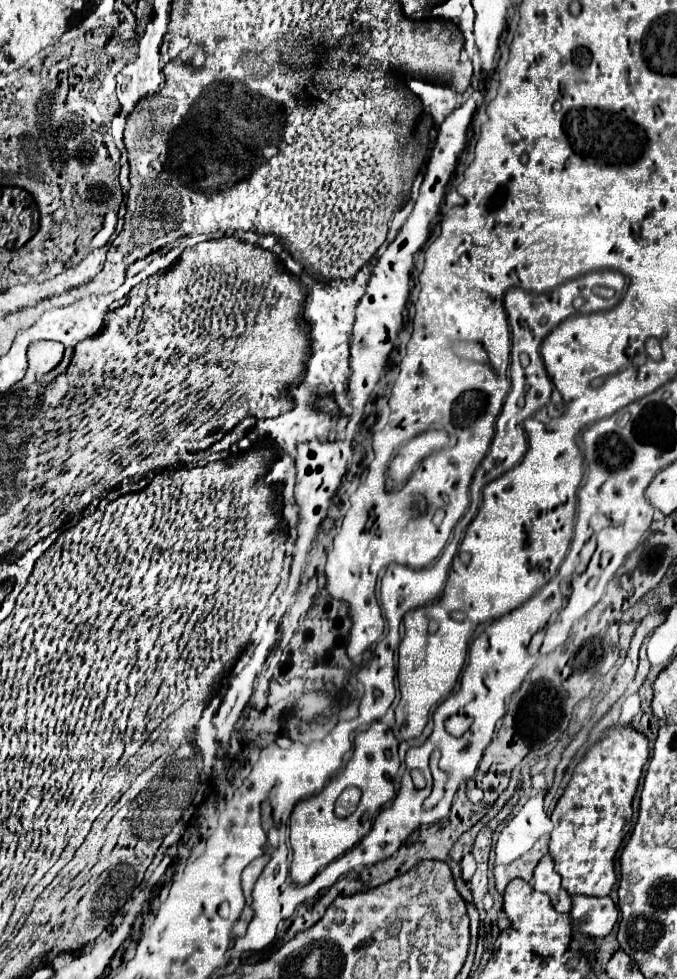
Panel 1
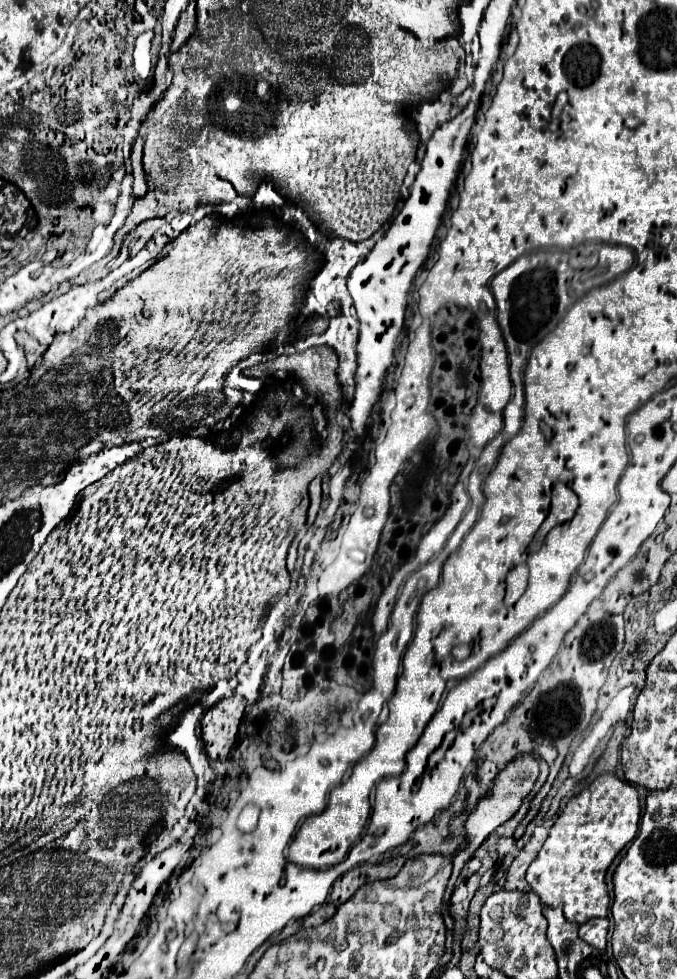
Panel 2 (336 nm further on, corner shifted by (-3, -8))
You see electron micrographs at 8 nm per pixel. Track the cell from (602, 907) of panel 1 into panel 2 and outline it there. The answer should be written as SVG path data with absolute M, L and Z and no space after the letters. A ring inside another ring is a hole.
M594 918L594 920L580 926L578 936L586 944L590 944L590 946L594 946L598 950L604 950L606 948L606 938L608 938L608 928L610 928L608 918Z

